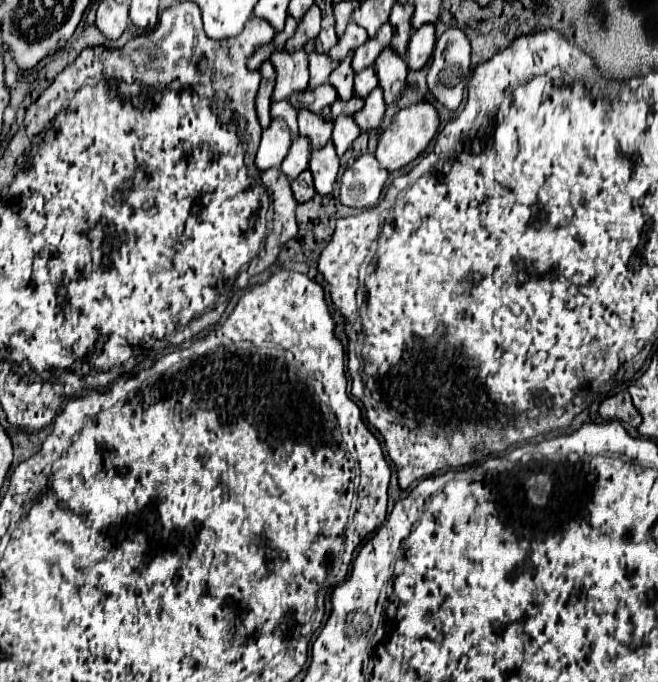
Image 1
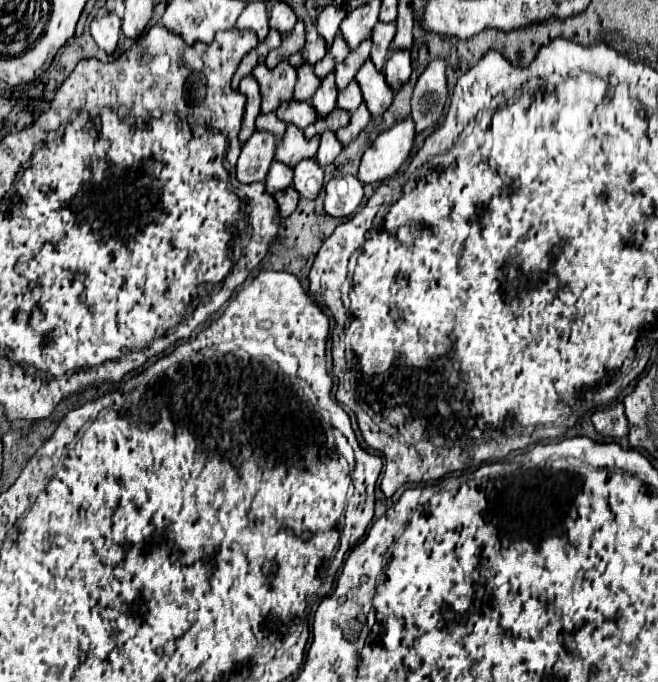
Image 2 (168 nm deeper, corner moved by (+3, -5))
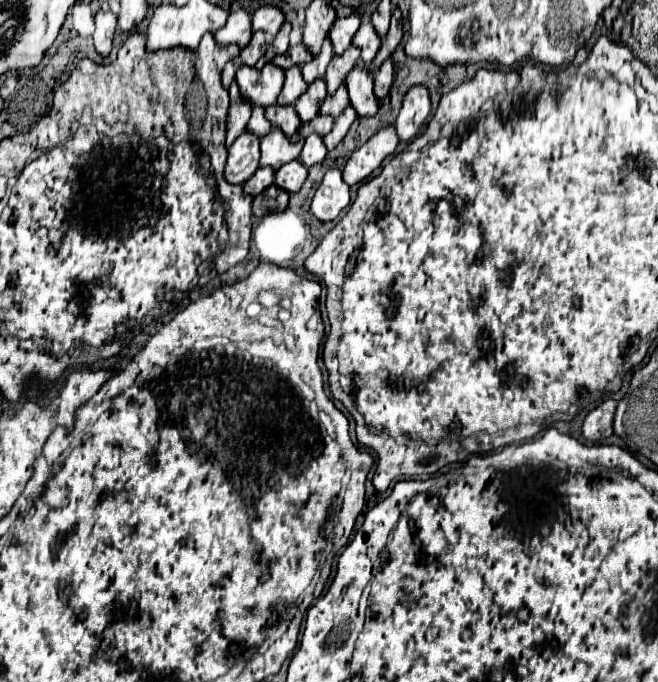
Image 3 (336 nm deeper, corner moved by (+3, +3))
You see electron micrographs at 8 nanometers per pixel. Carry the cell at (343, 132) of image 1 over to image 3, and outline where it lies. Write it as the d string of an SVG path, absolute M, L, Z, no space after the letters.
M312 133L312 135L306 137L306 143L304 143L300 159L302 159L302 163L306 163L310 167L314 163L322 163L324 157L326 157L326 153L328 153L328 149L322 143L322 137L318 133Z

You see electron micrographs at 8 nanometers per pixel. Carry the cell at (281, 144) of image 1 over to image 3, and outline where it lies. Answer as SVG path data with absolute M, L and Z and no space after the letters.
M244 131L232 147L228 147L228 161L226 161L226 181L234 185L246 183L258 169L258 155L260 155L260 143L262 137L254 135L252 131Z

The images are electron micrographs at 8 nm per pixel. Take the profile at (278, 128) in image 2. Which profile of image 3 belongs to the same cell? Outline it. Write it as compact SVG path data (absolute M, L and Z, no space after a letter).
M258 105L254 107L248 129L252 133L258 133L260 137L264 137L264 135L268 135L272 131L272 123L266 123L266 119L264 119L264 107L258 107Z

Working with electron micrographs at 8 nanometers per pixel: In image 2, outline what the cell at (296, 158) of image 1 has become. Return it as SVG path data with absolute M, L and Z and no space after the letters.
M272 163L268 175L266 175L266 193L274 195L276 191L284 191L290 185L292 169L282 167L282 163Z

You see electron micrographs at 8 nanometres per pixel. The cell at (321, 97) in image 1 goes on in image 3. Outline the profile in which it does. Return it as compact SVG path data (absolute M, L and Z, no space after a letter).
M272 105L272 107L266 107L266 119L272 121L272 125L280 127L286 135L292 135L300 125L302 121L298 119L298 113L294 111L294 105Z

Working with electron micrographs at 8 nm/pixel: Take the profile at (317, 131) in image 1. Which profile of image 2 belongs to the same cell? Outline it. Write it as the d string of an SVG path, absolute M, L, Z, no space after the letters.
M288 125L284 137L276 145L274 161L280 161L288 167L294 167L302 159L312 159L316 149L318 149L318 135L312 139L306 139L304 133L298 131L298 127Z

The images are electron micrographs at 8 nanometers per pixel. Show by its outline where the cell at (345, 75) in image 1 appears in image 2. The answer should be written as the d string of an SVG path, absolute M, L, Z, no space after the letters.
M330 73L326 79L322 79L318 91L310 99L310 105L314 107L314 111L316 111L318 117L326 117L334 109L336 97L338 97L338 91L334 87L334 75Z

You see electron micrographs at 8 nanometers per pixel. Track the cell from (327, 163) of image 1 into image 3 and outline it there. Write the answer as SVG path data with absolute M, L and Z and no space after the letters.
M296 159L296 161L290 161L276 171L274 185L286 189L288 193L296 193L296 191L300 191L306 177L308 177L308 167L300 159Z

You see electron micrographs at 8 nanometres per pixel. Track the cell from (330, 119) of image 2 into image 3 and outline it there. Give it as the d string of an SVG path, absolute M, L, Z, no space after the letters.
M318 115L314 121L304 123L304 125L300 127L300 131L302 131L304 137L310 135L310 133L318 133L318 135L324 137L324 135L332 129L332 125L334 125L334 117L330 117L330 115Z

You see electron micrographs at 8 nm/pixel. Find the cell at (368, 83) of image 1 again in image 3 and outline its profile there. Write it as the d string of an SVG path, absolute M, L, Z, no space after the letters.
M346 85L338 87L338 91L334 95L328 95L320 107L320 113L324 115L332 115L338 117L346 107L350 105L350 97L346 95Z

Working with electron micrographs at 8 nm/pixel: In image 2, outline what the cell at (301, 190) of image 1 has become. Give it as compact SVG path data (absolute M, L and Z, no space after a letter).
M288 187L288 189L284 189L284 191L274 193L272 197L274 197L276 205L278 205L278 215L280 215L280 217L288 217L288 215L294 213L300 195L298 195L292 187Z

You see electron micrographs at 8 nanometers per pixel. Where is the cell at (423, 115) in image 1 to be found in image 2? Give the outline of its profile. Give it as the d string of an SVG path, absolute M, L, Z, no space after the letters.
M410 117L398 121L388 131L380 133L362 155L360 169L356 175L358 181L374 183L396 175L396 171L402 167L402 163L408 159L412 151L414 135L416 133L414 125L410 123Z

